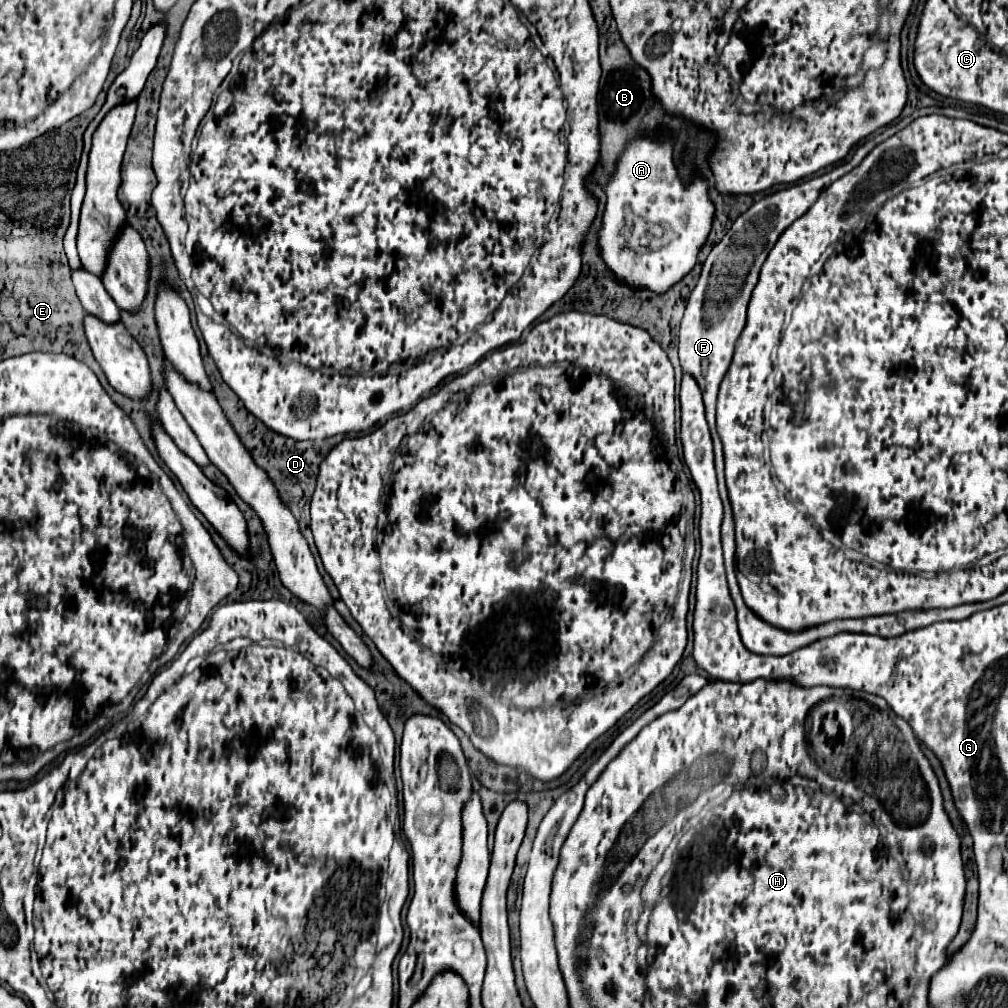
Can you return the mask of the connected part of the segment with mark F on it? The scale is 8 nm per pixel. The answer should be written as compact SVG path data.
M936 106L924 107L911 116L898 119L874 135L872 139L868 139L854 155L852 159L842 165L832 169L830 173L824 173L820 177L802 181L798 185L792 185L788 189L776 191L772 195L766 195L764 199L760 199L758 203L754 203L746 213L742 213L734 225L728 229L728 233L722 237L722 241L718 245L714 245L714 249L710 251L702 273L700 273L700 281L694 287L688 305L686 305L686 313L682 317L682 325L680 325L680 343L678 343L678 351L680 351L680 365L682 365L682 373L692 375L696 379L696 383L702 389L704 395L704 405L706 405L706 419L710 425L710 433L712 433L712 441L714 441L714 463L716 463L716 473L718 473L718 489L720 489L720 499L724 503L724 521L722 521L722 549L724 549L724 565L726 565L726 575L734 575L734 521L732 521L732 509L730 509L730 501L728 501L728 493L726 493L726 485L724 485L724 457L722 457L722 443L720 437L716 433L714 427L714 417L716 417L716 397L718 397L718 389L720 383L730 367L732 355L734 355L734 347L736 347L736 339L740 337L744 325L746 325L746 309L748 309L748 301L752 295L752 289L758 283L758 273L762 263L766 261L770 249L774 247L774 243L778 241L778 237L782 235L782 231L786 227L790 227L798 217L802 217L820 197L820 193L834 183L836 179L840 179L842 175L850 173L850 169L854 169L862 157L866 157L872 147L876 147L878 143L882 143L884 139L892 137L894 133L898 133L902 127L907 127L918 117L936 113Z

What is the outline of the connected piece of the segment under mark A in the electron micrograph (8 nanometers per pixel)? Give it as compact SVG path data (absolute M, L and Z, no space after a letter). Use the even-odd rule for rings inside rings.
M636 139L630 141L624 149L620 161L616 163L616 171L606 187L606 211L604 211L604 227L598 233L600 237L600 249L606 265L612 269L618 281L630 285L630 287L642 287L650 289L654 293L668 291L674 283L680 281L696 263L696 253L706 241L714 217L714 205L708 199L708 185L702 179L694 179L690 183L682 183L678 177L676 163L672 159L672 143L660 141L652 143L648 139ZM636 221L646 223L644 237L640 239L642 247L648 247L652 239L658 241L656 249L630 249L630 229Z

